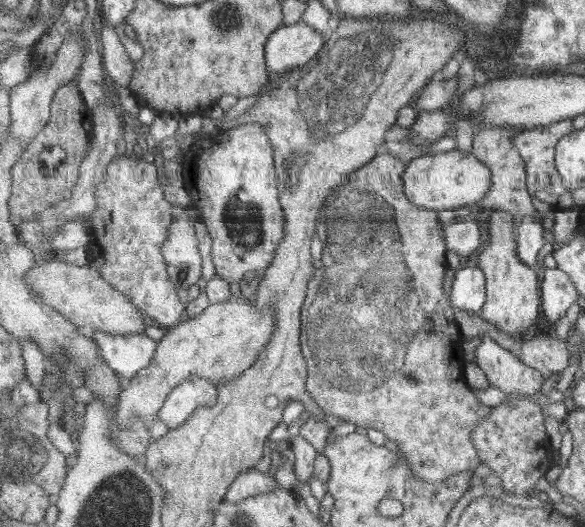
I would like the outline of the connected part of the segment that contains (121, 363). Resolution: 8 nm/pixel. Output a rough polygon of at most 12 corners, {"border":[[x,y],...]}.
{"border":[[144,333],[89,334],[123,390],[151,364],[158,342]]}

